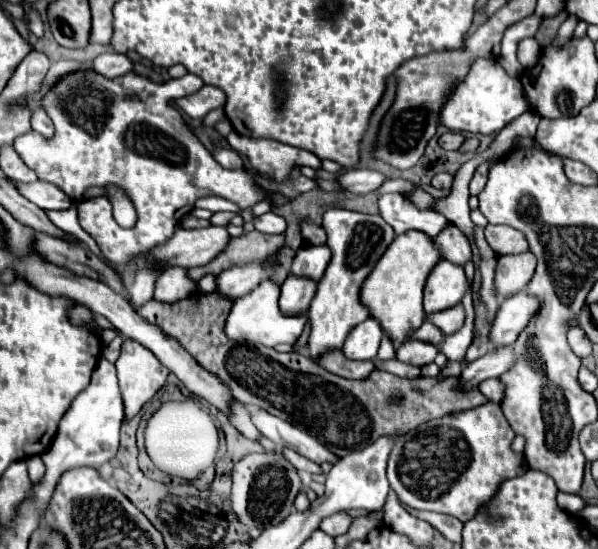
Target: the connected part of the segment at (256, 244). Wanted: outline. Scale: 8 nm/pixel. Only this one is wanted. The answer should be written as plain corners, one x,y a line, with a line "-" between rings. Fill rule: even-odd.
260,231
244,233
242,237
232,239
228,243
228,247
216,259
212,259
208,265
194,267
188,273
194,281
198,281
206,273
218,275
234,265
246,265
248,261
262,261
268,255
272,255
274,251
278,251
282,245
284,245
284,233
282,235
266,235

